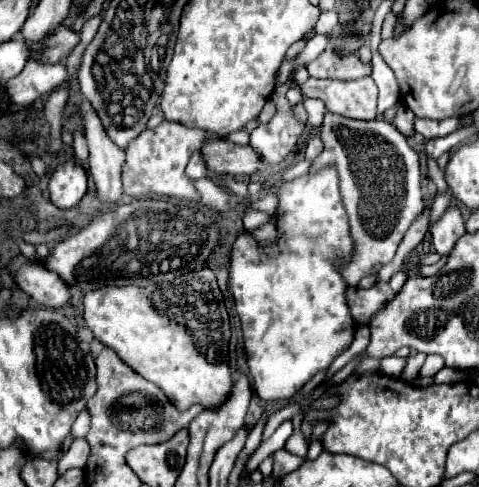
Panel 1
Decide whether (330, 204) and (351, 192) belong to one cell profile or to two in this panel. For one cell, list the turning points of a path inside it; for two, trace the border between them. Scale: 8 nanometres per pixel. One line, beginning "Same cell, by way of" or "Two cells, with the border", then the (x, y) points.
Two cells, with the border (308, 174), (312, 175), (321, 172), (329, 167), (335, 168), (335, 171), (338, 173), (342, 204), (348, 215), (351, 238)

